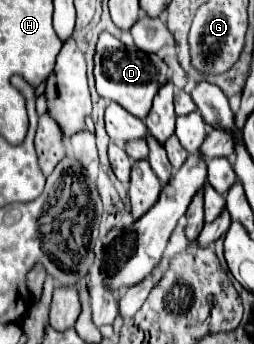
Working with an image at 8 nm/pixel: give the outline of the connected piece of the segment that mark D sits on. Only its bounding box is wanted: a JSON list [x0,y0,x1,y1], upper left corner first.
[94,31,168,119]

